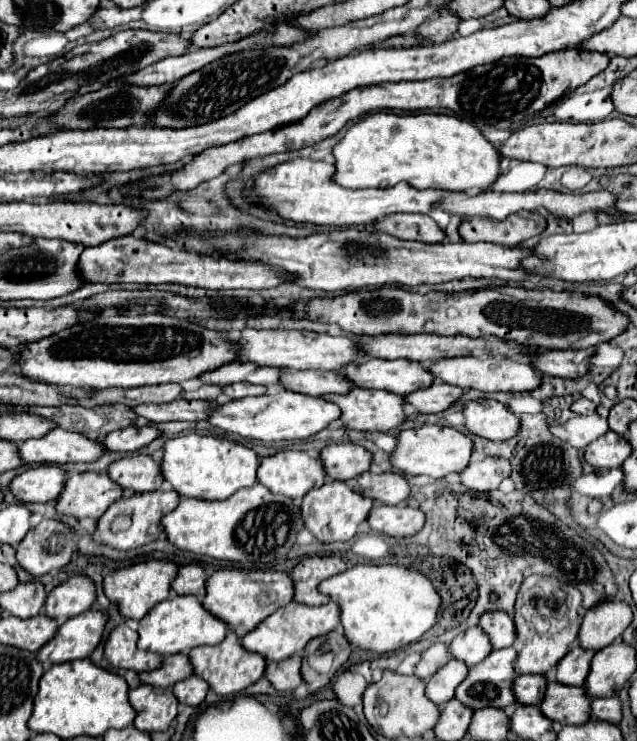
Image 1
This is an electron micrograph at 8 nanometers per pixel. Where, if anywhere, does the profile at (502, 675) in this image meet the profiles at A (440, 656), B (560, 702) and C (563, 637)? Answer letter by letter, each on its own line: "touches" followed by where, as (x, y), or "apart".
A: apart
B: apart
C: touches (515, 660)

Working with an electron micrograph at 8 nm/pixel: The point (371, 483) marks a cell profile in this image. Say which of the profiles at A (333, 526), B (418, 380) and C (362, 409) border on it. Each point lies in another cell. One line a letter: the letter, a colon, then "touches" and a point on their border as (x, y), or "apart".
A: touches (361, 494)
B: apart
C: apart

